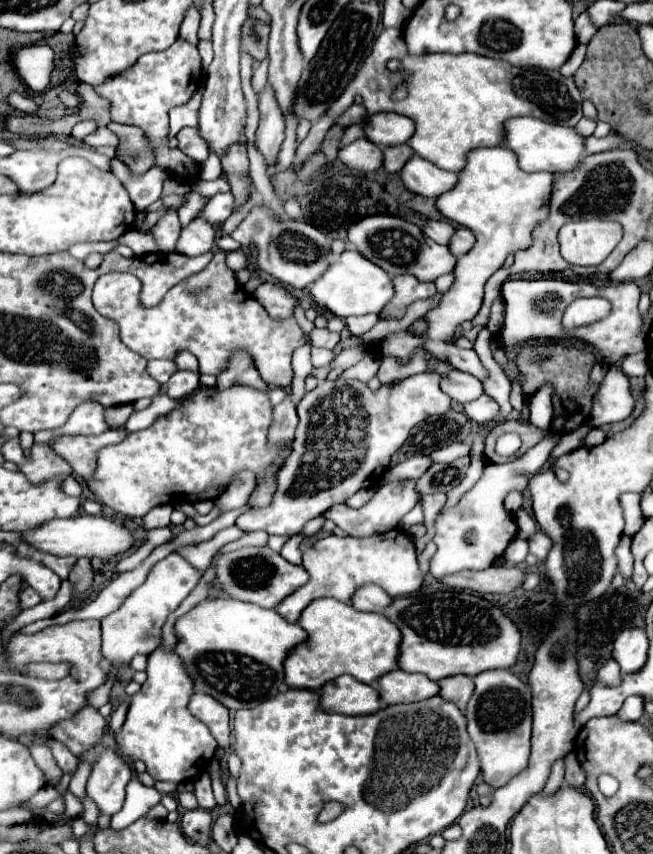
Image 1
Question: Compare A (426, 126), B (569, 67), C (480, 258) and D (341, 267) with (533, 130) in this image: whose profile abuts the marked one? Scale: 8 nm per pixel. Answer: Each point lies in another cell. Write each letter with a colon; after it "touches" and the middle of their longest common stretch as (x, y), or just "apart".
A: touches (534, 117)
B: apart
C: touches (520, 166)
D: apart

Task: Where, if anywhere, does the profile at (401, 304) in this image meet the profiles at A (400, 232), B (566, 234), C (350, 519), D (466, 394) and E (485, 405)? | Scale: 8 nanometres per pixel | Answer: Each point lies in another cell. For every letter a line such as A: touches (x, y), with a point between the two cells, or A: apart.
A: touches (413, 275)
B: apart
C: apart
D: apart
E: apart

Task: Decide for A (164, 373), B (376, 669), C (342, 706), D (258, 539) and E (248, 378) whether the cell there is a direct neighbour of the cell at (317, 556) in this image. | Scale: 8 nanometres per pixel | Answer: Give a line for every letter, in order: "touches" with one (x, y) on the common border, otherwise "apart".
A: apart
B: touches (317, 599)
C: apart
D: apart
E: apart

